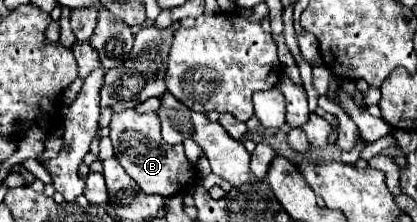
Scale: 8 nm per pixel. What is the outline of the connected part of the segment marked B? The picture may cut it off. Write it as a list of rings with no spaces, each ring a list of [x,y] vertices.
[[[130,108],[120,114],[114,114],[110,122],[110,140],[114,146],[116,160],[146,194],[158,194],[162,198],[168,198],[170,194],[182,194],[182,190],[186,192],[196,182],[198,174],[194,164],[188,162],[184,146],[166,146],[162,142],[160,120],[154,112],[138,114],[134,108]]]

